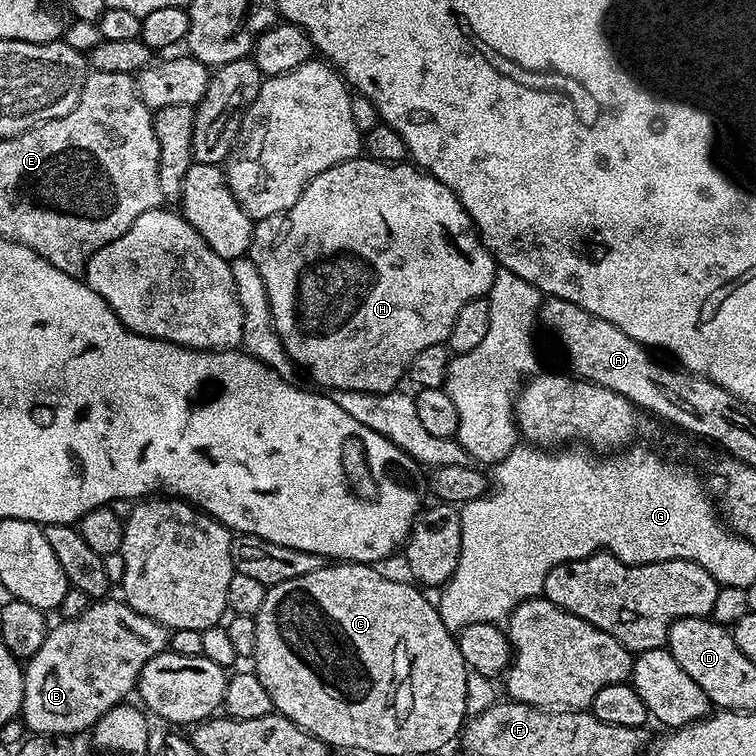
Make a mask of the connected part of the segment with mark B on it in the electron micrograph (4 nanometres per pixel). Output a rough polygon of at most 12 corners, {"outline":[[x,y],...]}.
{"outline":[[127,602],[49,627],[23,665],[37,736],[87,733],[169,629]]}

